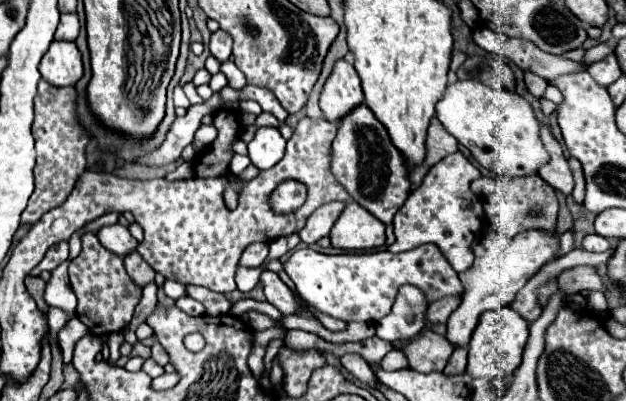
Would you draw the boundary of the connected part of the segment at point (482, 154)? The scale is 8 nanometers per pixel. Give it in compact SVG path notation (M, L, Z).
M456 81L448 85L442 101L436 105L436 117L495 177L534 175L538 167L550 161L540 139L540 123L530 103L512 91L498 91L478 81Z

